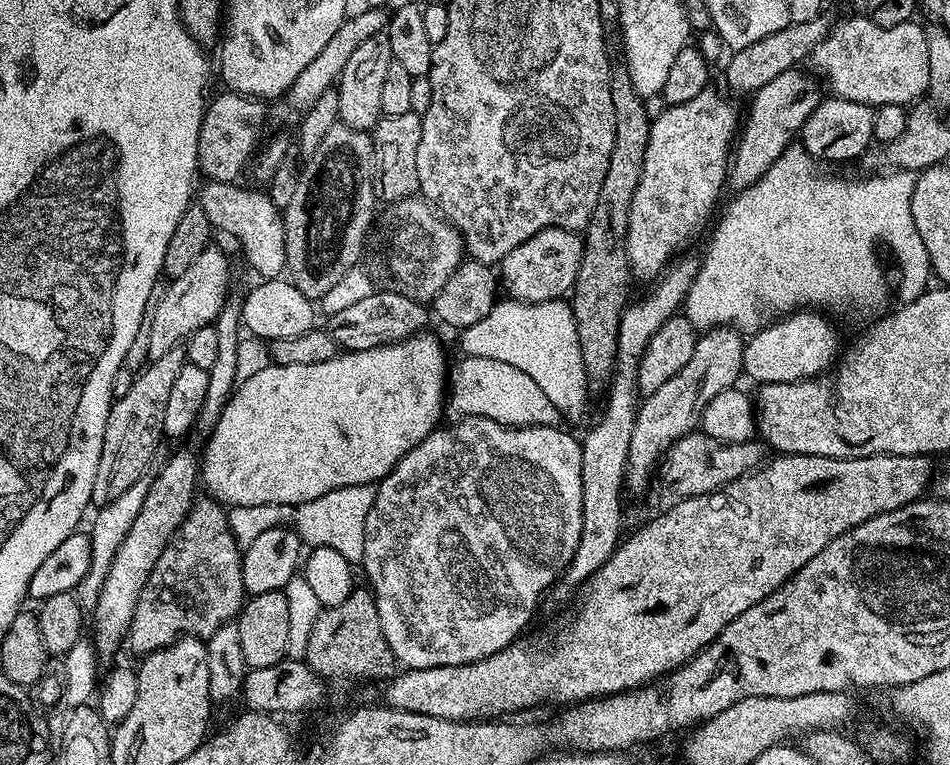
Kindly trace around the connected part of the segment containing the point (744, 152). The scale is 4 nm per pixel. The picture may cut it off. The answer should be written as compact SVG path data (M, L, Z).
M804 70L778 74L778 78L766 82L766 86L762 86L751 97L752 113L748 116L748 129L744 128L739 137L740 150L735 151L734 167L730 172L731 179L736 179L737 189L747 188L783 154L786 147L783 132L799 133L804 121L821 104L822 94L816 89L815 82L808 80L807 74L800 71Z

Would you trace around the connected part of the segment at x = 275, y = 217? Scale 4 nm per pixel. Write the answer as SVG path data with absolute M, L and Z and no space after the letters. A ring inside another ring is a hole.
M210 182L202 192L200 205L208 217L211 227L219 226L228 234L238 238L244 256L261 279L277 279L287 269L285 254L285 226L283 213L265 191L240 188L238 184Z

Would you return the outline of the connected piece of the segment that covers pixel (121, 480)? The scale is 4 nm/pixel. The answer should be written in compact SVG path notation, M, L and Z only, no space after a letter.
M183 347L165 348L160 356L151 361L133 379L132 383L113 399L112 409L108 412L106 434L102 438L102 454L98 462L98 474L94 474L94 490L91 503L107 506L113 504L119 496L126 494L134 482L145 479L148 467L156 456L156 447L164 436L164 419L166 402L170 399L170 386L178 378L178 370L186 363L186 352Z

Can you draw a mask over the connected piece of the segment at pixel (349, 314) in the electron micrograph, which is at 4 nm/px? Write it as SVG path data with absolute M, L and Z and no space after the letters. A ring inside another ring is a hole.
M374 290L370 298L362 298L362 302L348 307L347 310L338 310L338 314L327 317L326 331L337 349L357 352L380 348L383 344L393 344L415 335L427 325L424 323L427 322L428 316L430 318L429 309L421 301L411 300L402 294Z

